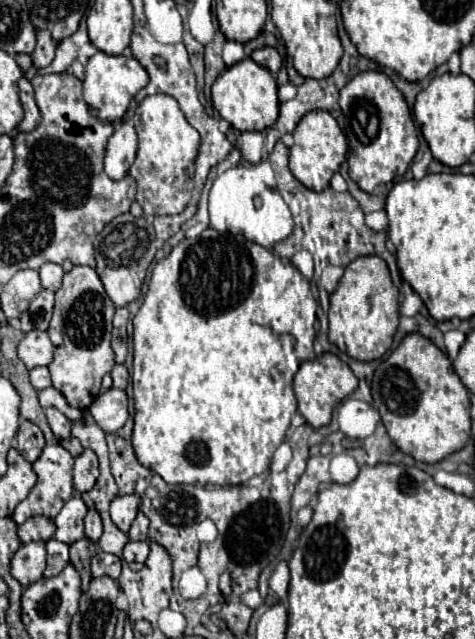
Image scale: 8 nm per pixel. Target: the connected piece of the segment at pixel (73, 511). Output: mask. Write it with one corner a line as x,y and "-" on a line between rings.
74,495
64,507
62,511
54,517
54,523
56,523
56,533
54,533
54,539
66,543
66,545
72,545
76,543
78,539
84,537
84,515
86,515
86,505
84,501

